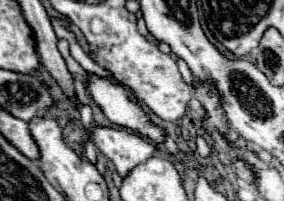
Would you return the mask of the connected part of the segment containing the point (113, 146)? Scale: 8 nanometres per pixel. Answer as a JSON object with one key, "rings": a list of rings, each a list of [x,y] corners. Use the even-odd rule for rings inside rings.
{"rings":[[[67,122],[65,136],[69,142],[79,144],[91,140],[97,150],[115,164],[119,176],[127,176],[137,164],[149,160],[155,154],[155,144],[151,144],[151,140],[119,126],[93,126],[91,130],[85,130],[85,126],[77,122]]]}

